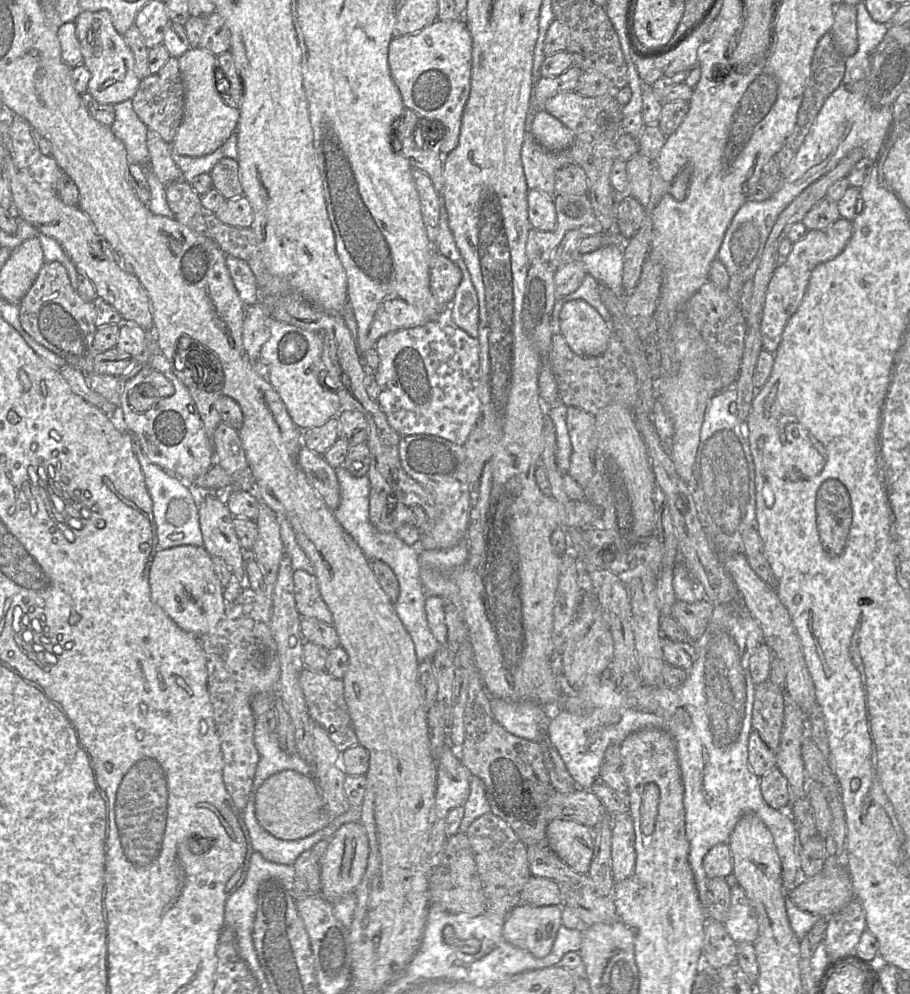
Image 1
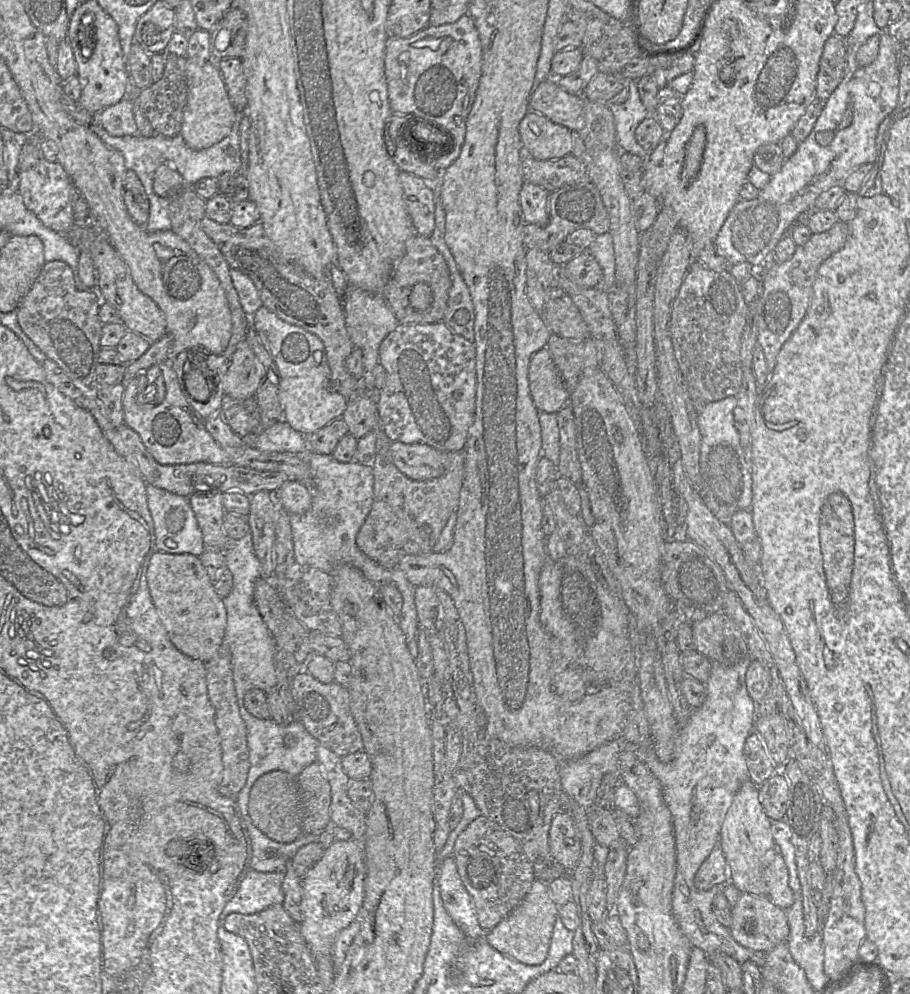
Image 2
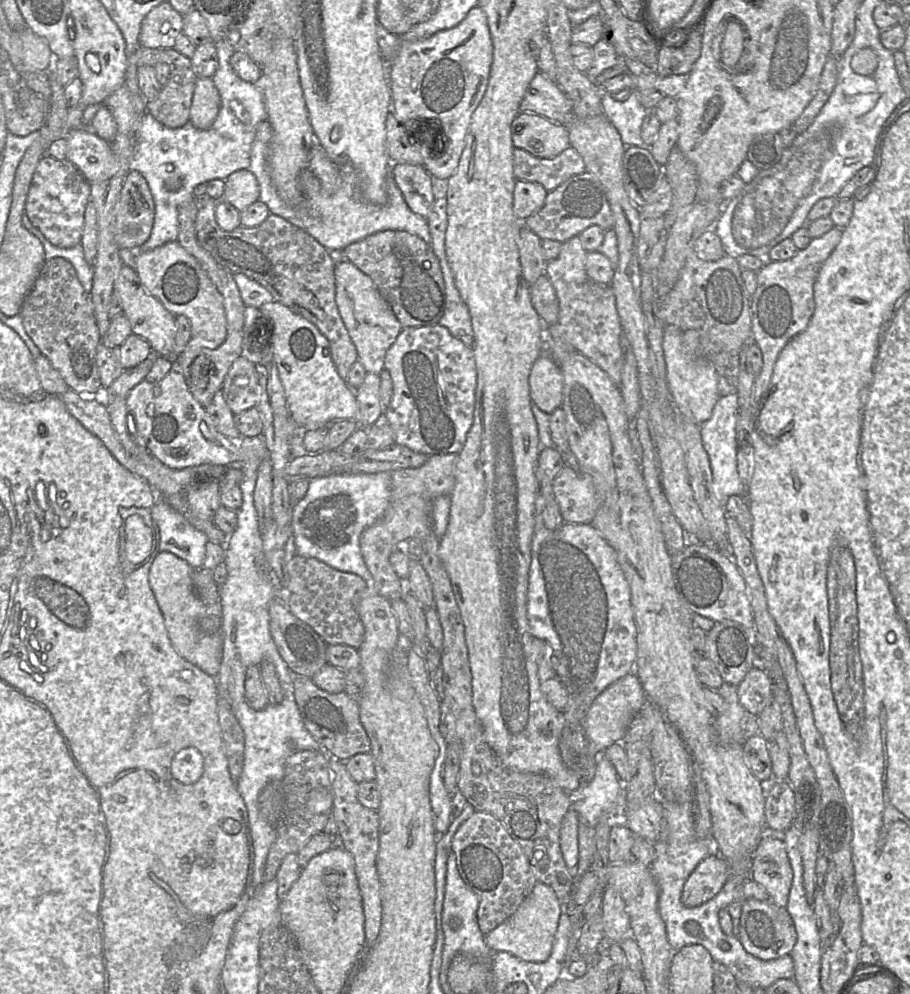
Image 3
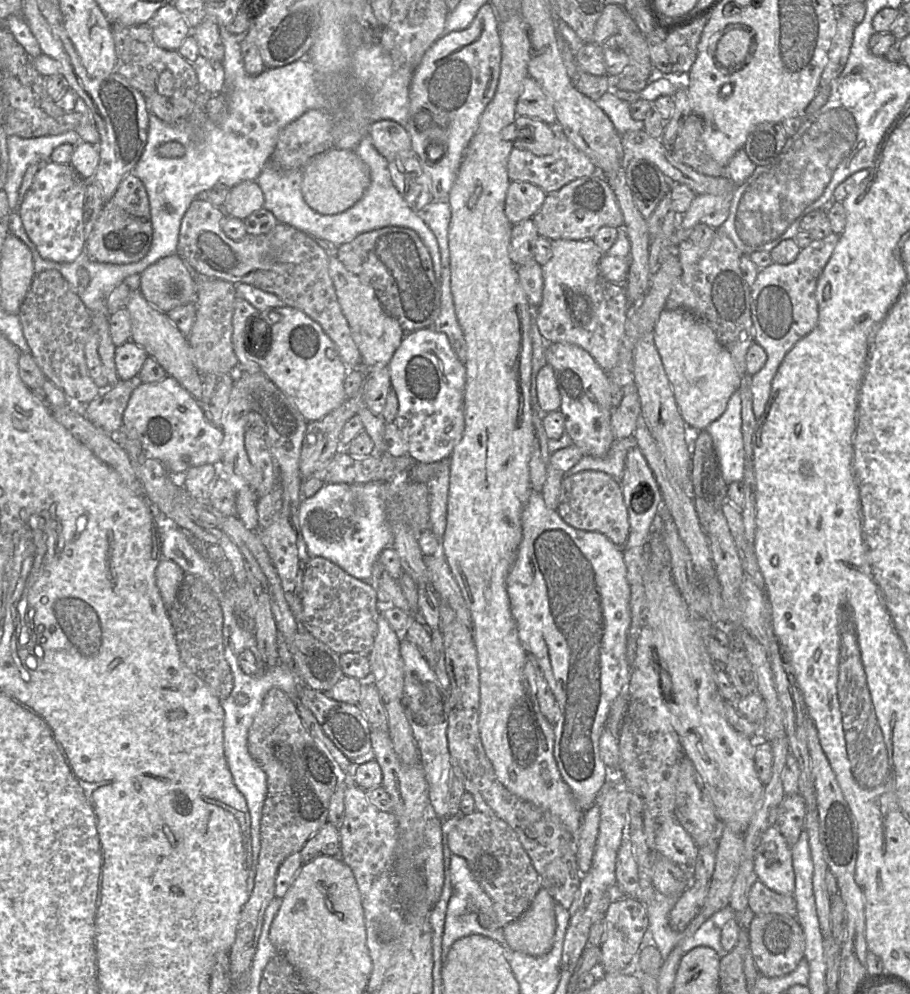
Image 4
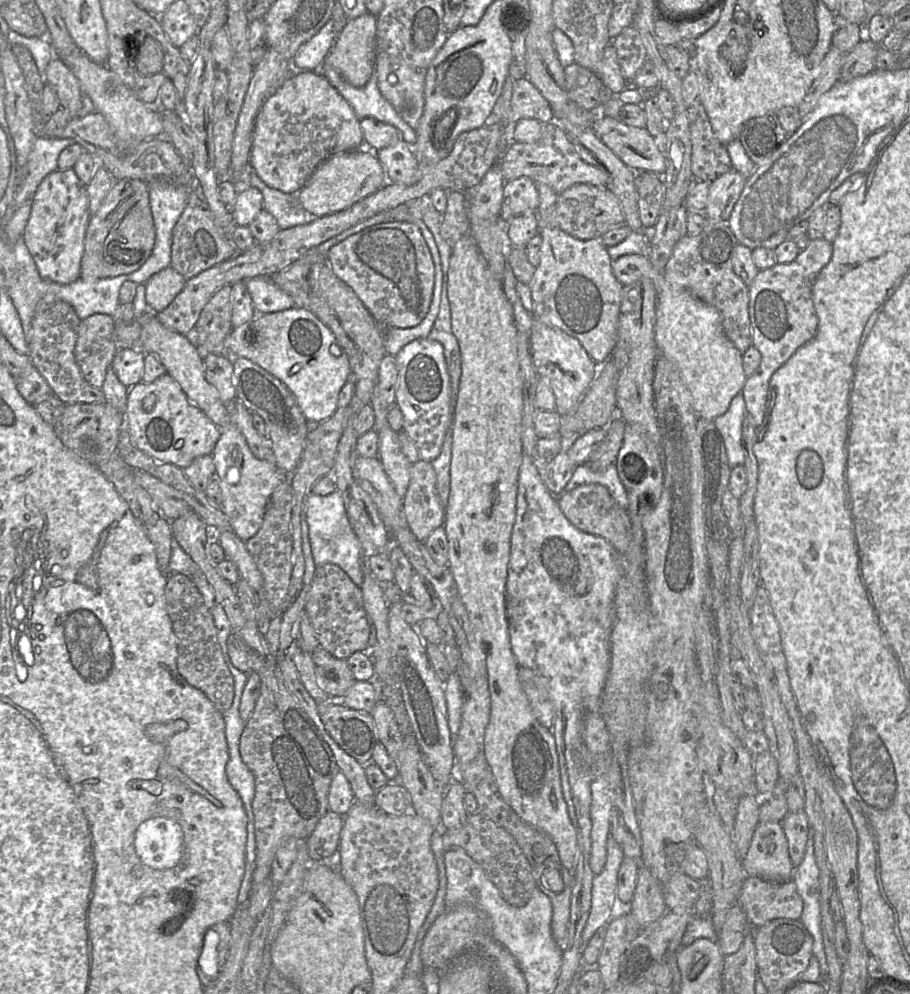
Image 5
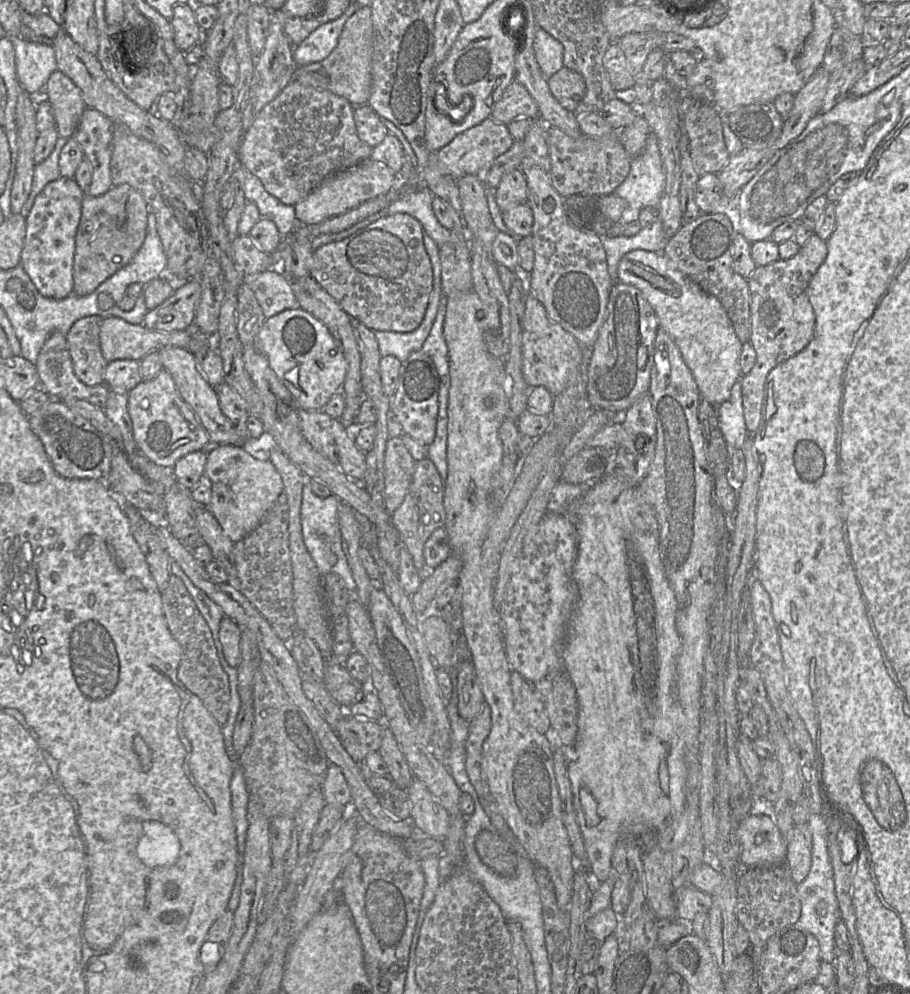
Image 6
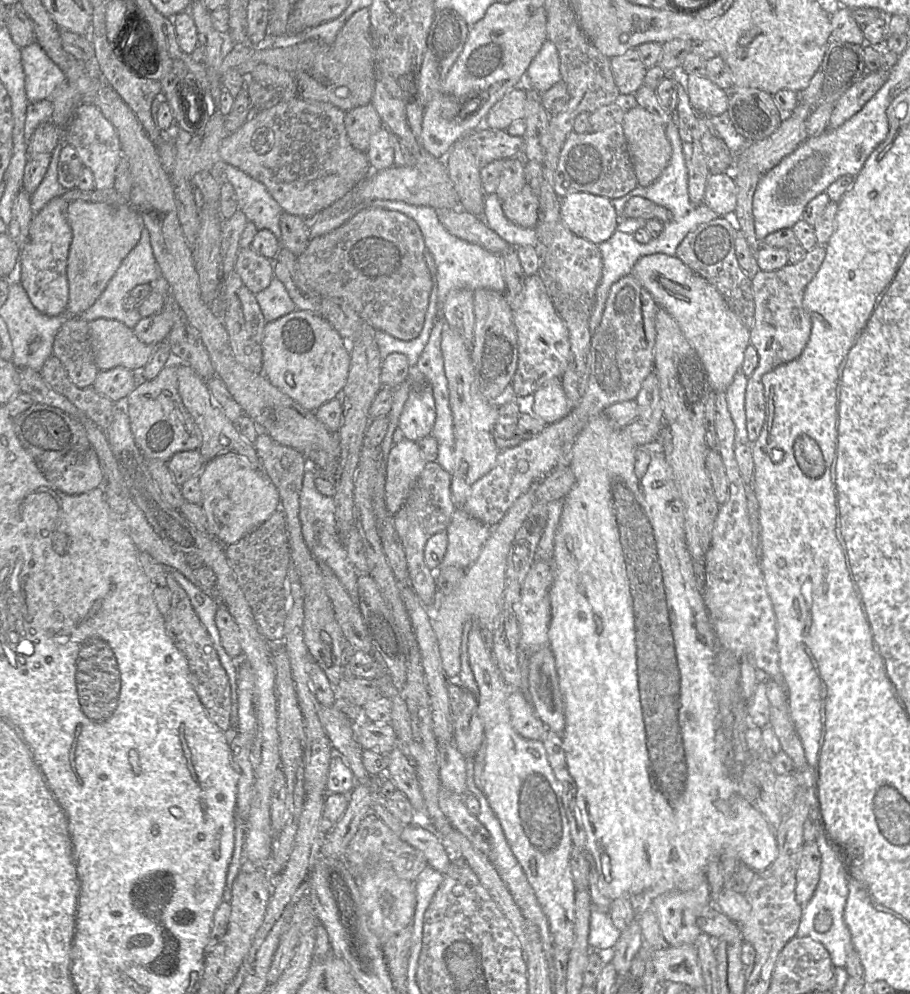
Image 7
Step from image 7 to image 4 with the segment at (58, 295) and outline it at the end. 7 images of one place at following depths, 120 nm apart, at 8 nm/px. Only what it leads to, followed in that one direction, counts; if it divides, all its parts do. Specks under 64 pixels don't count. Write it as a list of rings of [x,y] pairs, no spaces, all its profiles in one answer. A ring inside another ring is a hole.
[[[49,160],[37,171],[18,213],[26,234],[43,259],[71,263],[85,252],[84,204],[87,181],[70,163],[58,164]]]

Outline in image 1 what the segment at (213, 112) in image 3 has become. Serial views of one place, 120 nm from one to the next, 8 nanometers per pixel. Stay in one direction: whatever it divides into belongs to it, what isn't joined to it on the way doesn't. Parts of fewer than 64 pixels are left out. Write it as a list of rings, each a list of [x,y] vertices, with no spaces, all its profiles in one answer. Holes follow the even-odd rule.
[[[190,47],[178,58],[184,87],[184,111],[171,148],[177,154],[201,157],[213,153],[236,133],[239,110],[225,102],[215,86],[216,56],[200,48]]]

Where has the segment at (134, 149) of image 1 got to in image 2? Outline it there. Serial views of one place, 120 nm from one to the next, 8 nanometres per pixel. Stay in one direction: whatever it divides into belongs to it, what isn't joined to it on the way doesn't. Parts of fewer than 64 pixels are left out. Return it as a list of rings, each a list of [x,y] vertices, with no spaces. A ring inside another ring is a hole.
[[[125,98],[103,109],[97,120],[103,129],[113,137],[135,135],[138,133],[133,114],[133,102]]]

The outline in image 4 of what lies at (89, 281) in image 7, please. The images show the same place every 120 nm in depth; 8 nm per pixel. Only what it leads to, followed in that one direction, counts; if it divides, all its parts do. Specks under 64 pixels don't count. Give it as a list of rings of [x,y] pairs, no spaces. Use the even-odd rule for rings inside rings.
[[[128,173],[115,194],[104,206],[86,240],[85,252],[94,261],[110,264],[131,264],[140,261],[148,253],[153,237],[149,198],[143,182]]]

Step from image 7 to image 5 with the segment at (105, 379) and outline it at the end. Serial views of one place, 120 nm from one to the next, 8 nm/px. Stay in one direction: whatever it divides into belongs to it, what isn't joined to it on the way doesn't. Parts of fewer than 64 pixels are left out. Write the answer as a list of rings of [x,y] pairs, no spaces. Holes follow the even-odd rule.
[[[120,347],[113,359],[112,368],[127,388],[142,381],[145,353],[138,347]]]

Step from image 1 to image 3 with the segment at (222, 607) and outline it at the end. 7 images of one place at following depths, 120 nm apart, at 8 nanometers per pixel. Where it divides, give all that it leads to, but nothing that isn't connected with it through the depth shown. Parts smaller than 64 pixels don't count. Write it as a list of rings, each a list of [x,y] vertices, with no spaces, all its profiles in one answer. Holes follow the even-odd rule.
[[[159,552],[149,571],[149,584],[164,618],[169,639],[175,651],[185,660],[212,677],[219,673],[223,655],[222,633],[205,634],[199,628],[199,620],[205,608],[197,596],[193,569],[186,561],[170,552]]]

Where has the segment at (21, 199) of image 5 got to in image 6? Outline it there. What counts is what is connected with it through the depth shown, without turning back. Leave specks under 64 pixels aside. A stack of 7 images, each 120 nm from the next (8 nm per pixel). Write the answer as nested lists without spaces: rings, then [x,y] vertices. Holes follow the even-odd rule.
[[[59,137],[51,154],[40,164],[35,165],[32,188],[23,205],[21,214],[28,216],[38,194],[51,181],[60,178],[59,157],[62,148],[68,142],[68,138]]]

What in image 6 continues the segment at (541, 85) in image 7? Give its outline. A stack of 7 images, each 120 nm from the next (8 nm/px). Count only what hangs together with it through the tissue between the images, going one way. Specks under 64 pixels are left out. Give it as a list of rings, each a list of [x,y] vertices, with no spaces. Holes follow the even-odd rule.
[[[537,27],[533,43],[535,59],[546,79],[563,68],[563,44],[541,27]]]

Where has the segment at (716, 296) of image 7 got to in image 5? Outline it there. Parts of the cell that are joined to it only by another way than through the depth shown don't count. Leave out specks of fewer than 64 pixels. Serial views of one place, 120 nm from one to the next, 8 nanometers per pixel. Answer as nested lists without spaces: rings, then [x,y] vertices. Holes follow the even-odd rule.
[[[624,255],[612,261],[612,272],[615,278],[627,286],[641,279],[650,279],[657,293],[655,342],[659,355],[673,362],[679,369],[682,380],[691,395],[692,409],[698,418],[714,420],[724,414],[732,399],[742,391],[747,376],[743,370],[742,353],[727,339],[722,329],[722,318],[718,310],[705,304],[693,296],[689,291],[671,285],[663,272],[656,270],[651,264],[650,258],[644,255]]]

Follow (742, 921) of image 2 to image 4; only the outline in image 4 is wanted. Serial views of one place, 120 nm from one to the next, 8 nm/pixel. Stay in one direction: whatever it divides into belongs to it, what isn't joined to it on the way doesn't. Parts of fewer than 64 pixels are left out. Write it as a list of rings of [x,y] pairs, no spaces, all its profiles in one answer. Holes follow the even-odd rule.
[[[781,914],[754,915],[749,925],[748,937],[756,967],[766,977],[789,974],[804,958],[805,936],[796,918]]]

